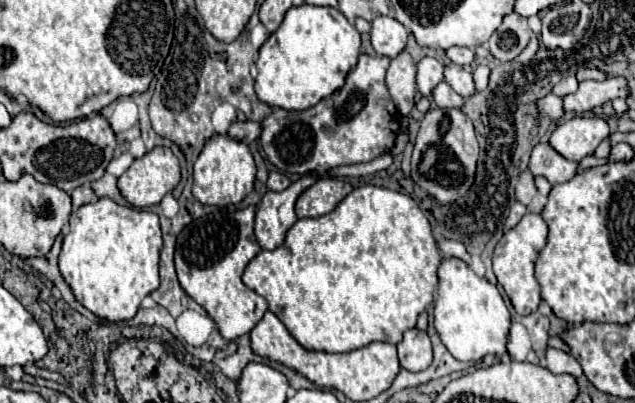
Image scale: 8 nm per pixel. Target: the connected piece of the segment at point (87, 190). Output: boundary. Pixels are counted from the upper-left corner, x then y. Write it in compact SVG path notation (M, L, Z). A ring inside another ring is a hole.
M84 184L82 188L76 188L76 190L72 192L72 206L74 206L74 208L80 208L80 206L92 202L94 198L96 198L96 196L94 196L94 190L90 188L90 184Z

